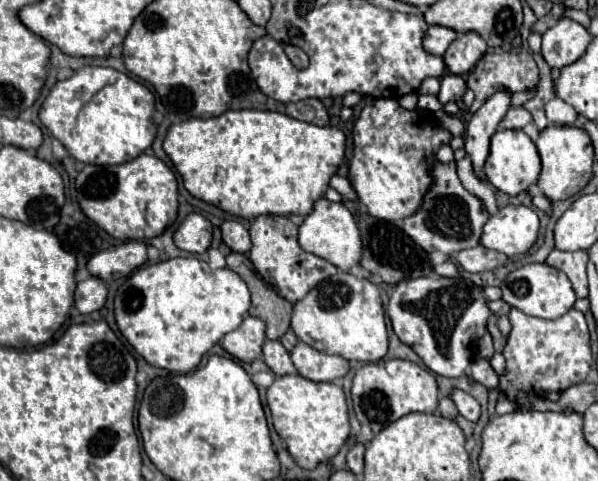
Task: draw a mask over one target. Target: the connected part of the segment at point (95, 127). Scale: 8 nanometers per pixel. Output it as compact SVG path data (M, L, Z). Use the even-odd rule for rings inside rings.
M82 66L70 78L52 86L38 116L72 158L84 164L110 166L124 164L152 146L156 136L152 112L154 96L140 82L114 68Z

